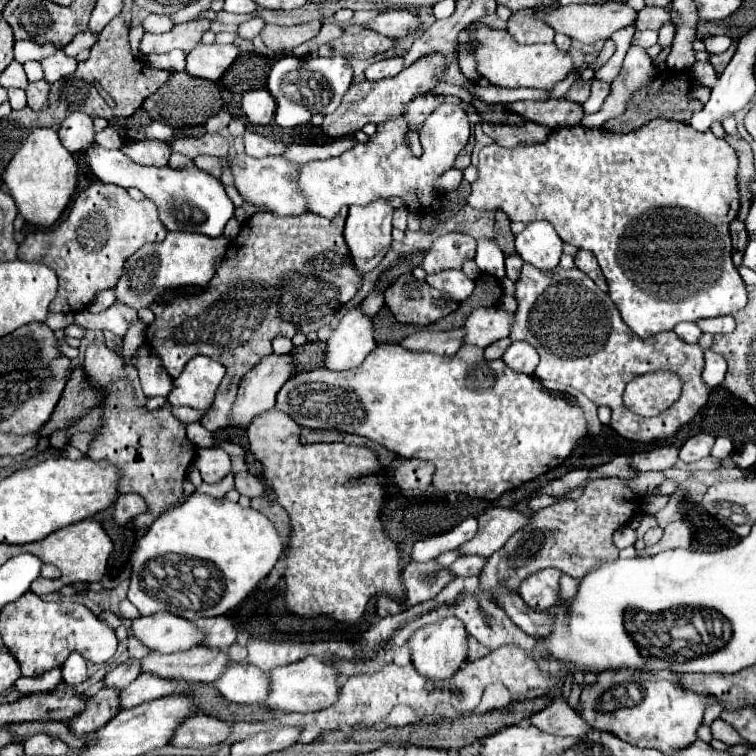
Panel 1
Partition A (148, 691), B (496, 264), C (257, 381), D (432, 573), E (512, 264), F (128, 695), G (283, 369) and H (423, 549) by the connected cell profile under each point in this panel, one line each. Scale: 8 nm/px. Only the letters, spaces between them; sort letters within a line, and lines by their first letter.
A F
B
C G
D
E
H

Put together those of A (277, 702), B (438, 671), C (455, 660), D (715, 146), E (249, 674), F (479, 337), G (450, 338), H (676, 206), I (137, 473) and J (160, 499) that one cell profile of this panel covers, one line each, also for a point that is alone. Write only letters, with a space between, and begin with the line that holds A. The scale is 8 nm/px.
A
B C
D H
E
F
G
I J

